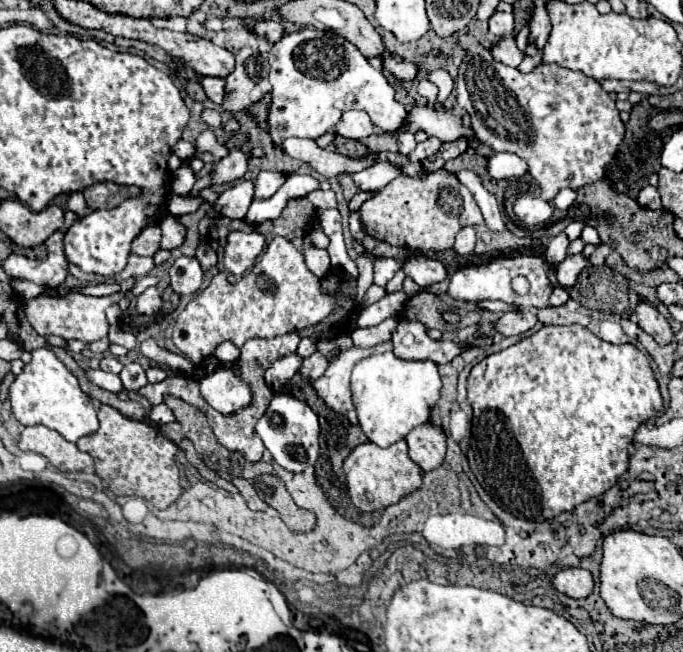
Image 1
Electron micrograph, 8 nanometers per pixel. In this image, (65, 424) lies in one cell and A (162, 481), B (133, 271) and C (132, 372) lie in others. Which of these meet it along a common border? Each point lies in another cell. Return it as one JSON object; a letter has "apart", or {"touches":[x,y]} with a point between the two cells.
{"A":{"touches":[95,431]},"B":"apart","C":"apart"}

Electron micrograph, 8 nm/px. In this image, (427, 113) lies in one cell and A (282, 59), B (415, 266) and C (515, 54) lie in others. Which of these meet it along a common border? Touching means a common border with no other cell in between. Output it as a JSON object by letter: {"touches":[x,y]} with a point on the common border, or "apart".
{"A":{"touches":[407,119]},"B":"apart","C":"apart"}

